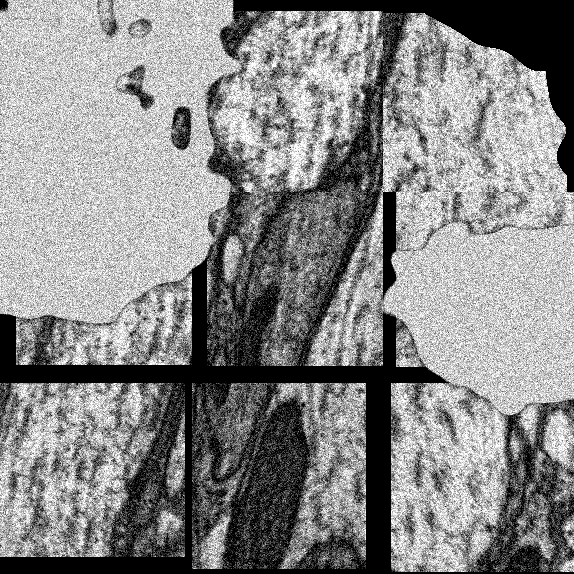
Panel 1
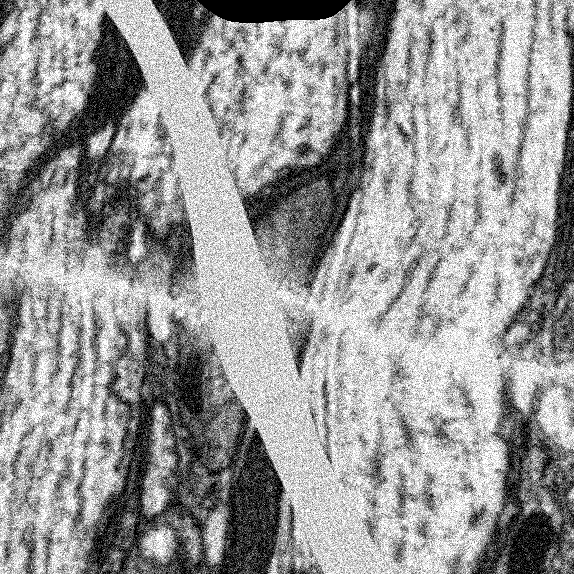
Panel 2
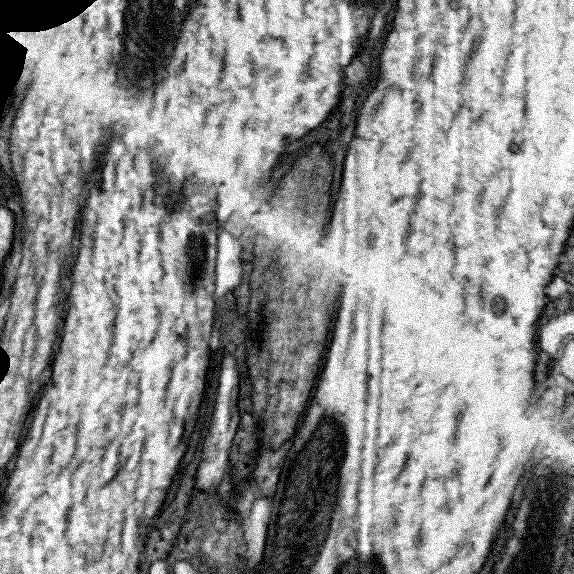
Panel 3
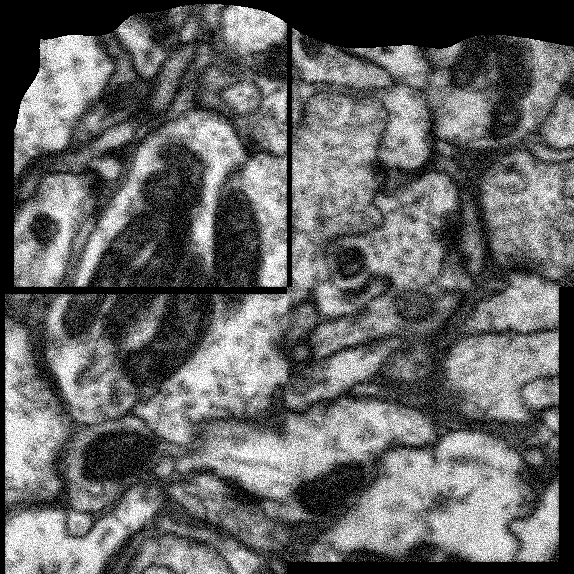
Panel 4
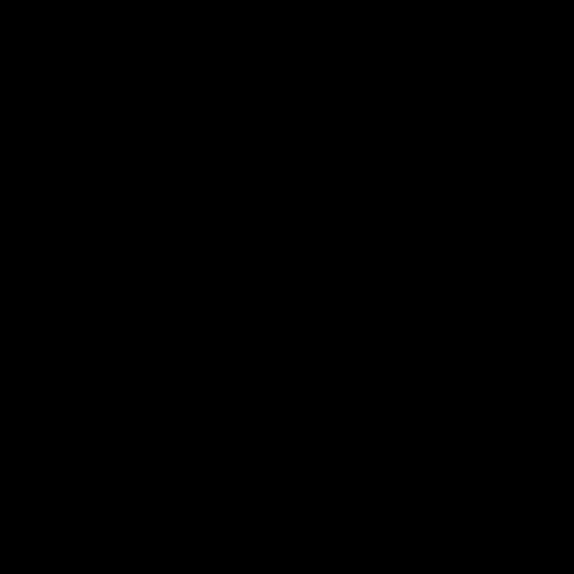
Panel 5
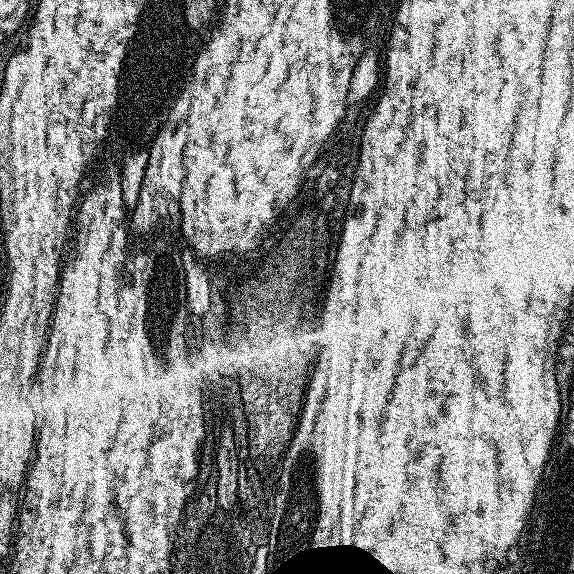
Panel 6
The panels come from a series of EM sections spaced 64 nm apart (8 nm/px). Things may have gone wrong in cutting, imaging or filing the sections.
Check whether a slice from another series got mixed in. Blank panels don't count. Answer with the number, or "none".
4

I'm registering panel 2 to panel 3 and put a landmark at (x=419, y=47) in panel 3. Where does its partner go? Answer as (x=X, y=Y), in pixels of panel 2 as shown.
(x=412, y=66)

